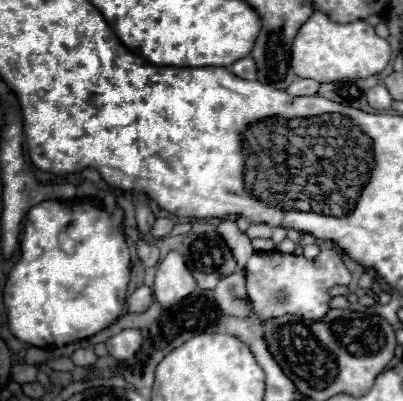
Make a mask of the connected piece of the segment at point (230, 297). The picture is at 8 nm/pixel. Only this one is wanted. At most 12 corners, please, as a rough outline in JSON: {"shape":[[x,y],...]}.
{"shape":[[245,276],[221,278],[215,300],[223,314],[253,316]]}

